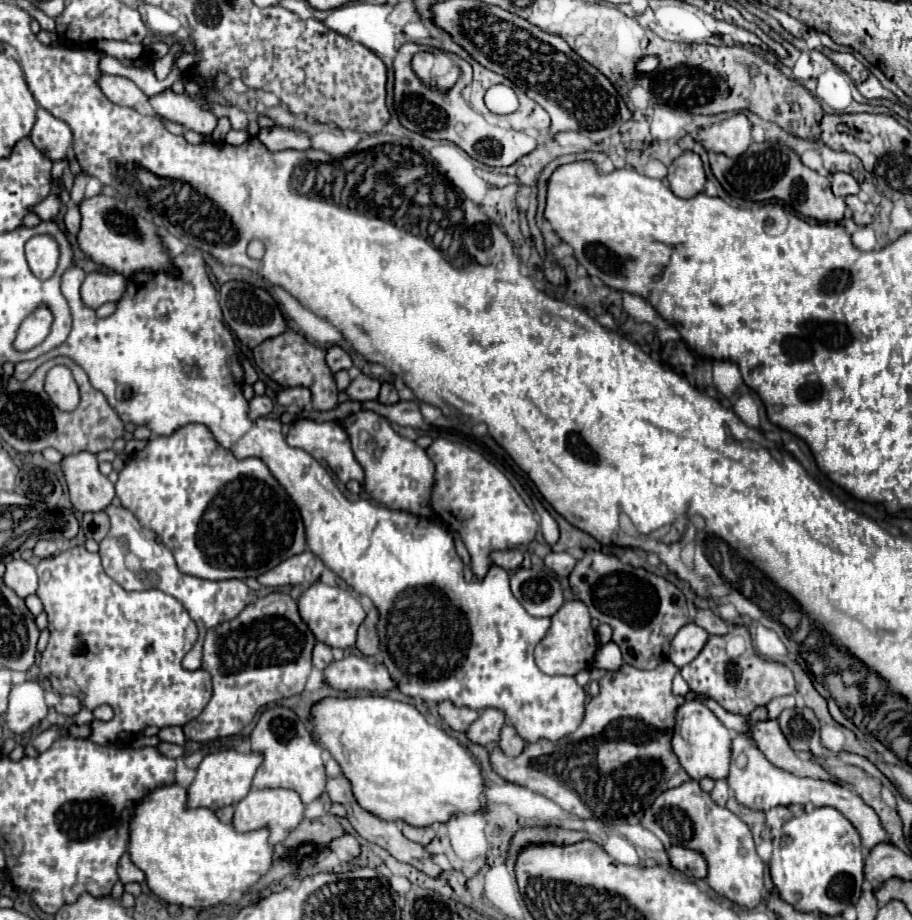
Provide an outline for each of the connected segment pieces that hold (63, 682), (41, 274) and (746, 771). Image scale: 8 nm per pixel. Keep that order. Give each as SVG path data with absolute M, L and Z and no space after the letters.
M84 546L44 558L38 562L36 570L40 580L36 596L44 604L50 630L50 642L42 654L40 672L50 680L58 694L78 696L84 708L94 710L96 706L108 704L114 710L110 722L92 722L92 742L112 744L120 732L138 734L148 726L184 726L202 712L210 700L210 676L204 670L188 672L180 664L196 642L198 632L194 620L176 598L160 590L124 590L104 572L100 556L88 552Z
M34 236L26 244L26 260L38 278L50 278L58 266L58 244L50 236Z
M736 734L732 740L732 764L728 774L728 786L734 790L734 796L740 804L752 808L752 810L770 810L774 806L790 806L790 804L814 804L814 806L832 806L838 812L842 812L852 826L860 832L862 846L866 852L870 852L876 844L888 842L888 834L874 812L852 788L842 786L834 780L818 780L818 778L800 778L792 776L790 772L784 772L776 766L772 766L766 756L756 748L756 744L744 736Z

